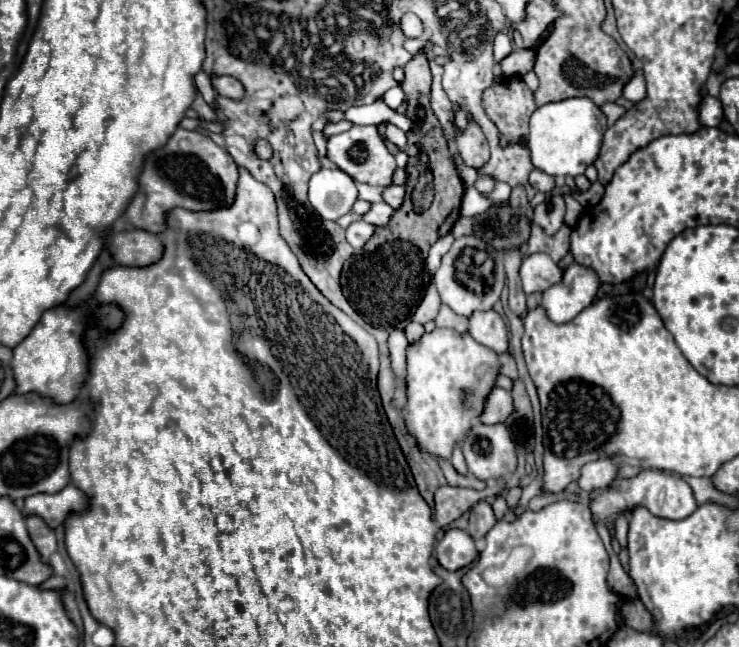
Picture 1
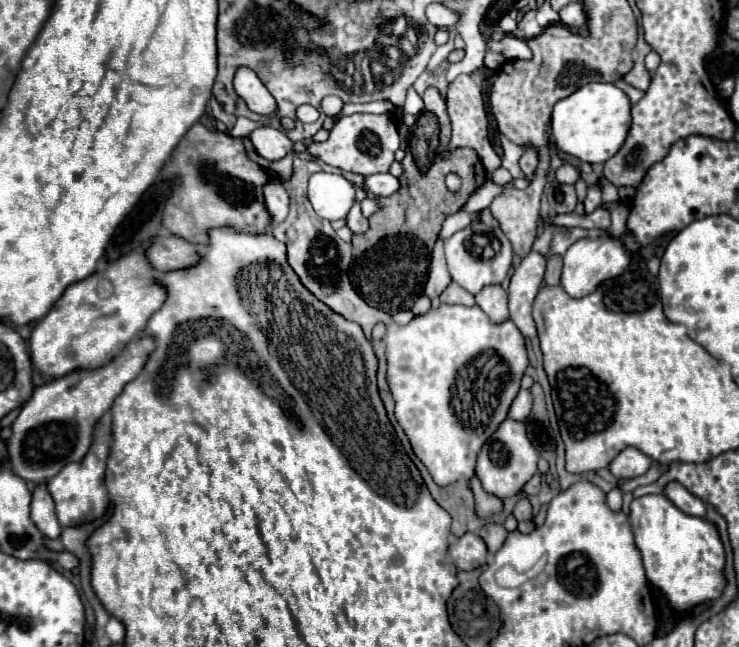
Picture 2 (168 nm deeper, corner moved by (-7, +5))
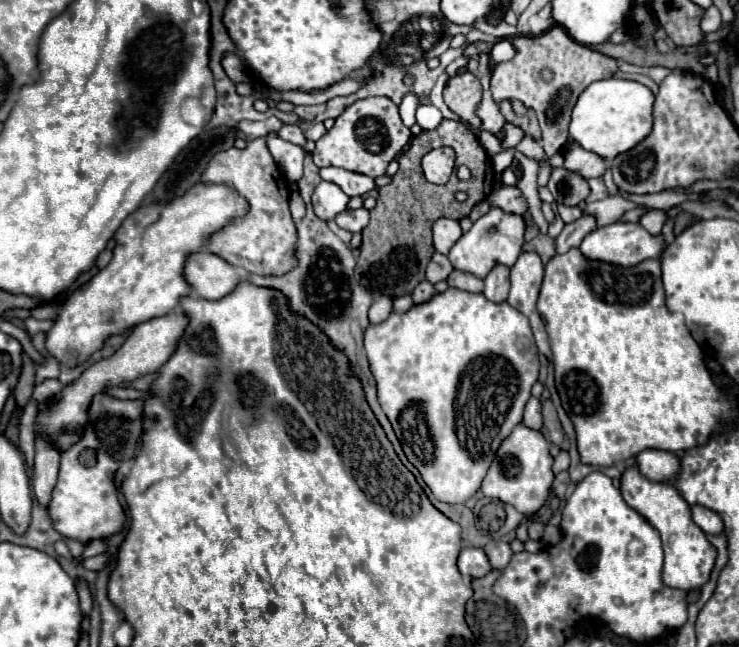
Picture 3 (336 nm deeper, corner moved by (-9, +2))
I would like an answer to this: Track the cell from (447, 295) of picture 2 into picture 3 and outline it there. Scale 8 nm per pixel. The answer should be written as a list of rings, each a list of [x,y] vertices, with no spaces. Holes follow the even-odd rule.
[[[453,270],[447,278],[449,286],[453,288],[461,288],[467,292],[483,292],[483,280],[469,274],[469,272],[461,272],[461,270]]]

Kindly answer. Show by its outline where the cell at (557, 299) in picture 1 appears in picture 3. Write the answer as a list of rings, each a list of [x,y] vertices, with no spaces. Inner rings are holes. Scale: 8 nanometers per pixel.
[[[613,222],[609,226],[597,228],[589,236],[585,236],[585,240],[581,242],[579,248],[581,248],[581,252],[585,252],[585,256],[593,256],[593,260],[609,260],[609,264],[633,266],[633,264],[639,264],[641,260],[647,260],[647,258],[661,258],[667,244],[663,240],[663,234],[653,236],[639,222],[637,224]]]

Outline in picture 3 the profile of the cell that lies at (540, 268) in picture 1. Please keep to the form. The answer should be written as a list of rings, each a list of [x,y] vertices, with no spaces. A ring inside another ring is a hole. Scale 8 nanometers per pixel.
[[[521,252],[519,260],[511,268],[511,290],[509,290],[507,302],[529,318],[539,352],[545,354],[547,360],[551,360],[547,332],[545,332],[543,320],[535,308],[539,288],[541,288],[541,280],[543,280],[541,258],[535,252]]]

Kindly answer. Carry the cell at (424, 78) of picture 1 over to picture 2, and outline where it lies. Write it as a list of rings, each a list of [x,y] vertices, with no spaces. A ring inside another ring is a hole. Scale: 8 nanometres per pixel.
[[[435,85],[427,87],[421,95],[425,109],[433,111],[439,119],[441,135],[439,135],[439,153],[433,161],[427,175],[419,173],[413,163],[411,153],[407,151],[403,159],[403,175],[399,177],[401,189],[385,199],[377,199],[381,209],[369,217],[369,231],[363,235],[355,235],[353,241],[353,261],[349,269],[349,281],[353,289],[363,297],[363,301],[375,309],[381,309],[389,315],[411,309],[415,297],[421,295],[423,285],[429,275],[429,255],[433,245],[427,245],[427,237],[437,241],[441,225],[449,215],[457,213],[469,195],[485,183],[485,167],[481,165],[477,153],[473,149],[449,149],[451,139],[451,121],[447,115],[445,99],[441,97]],[[443,153],[449,153],[447,157]],[[449,173],[457,173],[461,177],[459,193],[451,193],[445,185],[445,177]]]

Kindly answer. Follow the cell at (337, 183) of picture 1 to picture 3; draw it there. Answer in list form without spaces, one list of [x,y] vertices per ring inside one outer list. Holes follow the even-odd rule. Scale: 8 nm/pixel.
[[[321,182],[313,192],[313,208],[321,220],[333,220],[347,208],[349,196],[331,182]]]

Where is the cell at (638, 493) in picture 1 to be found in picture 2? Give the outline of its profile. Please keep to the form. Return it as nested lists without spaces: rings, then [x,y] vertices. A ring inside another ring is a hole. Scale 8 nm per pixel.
[[[669,481],[665,485],[665,497],[679,507],[683,513],[687,515],[695,515],[695,517],[705,517],[705,503],[695,497],[693,493],[689,493],[683,485],[679,485],[679,481]]]

